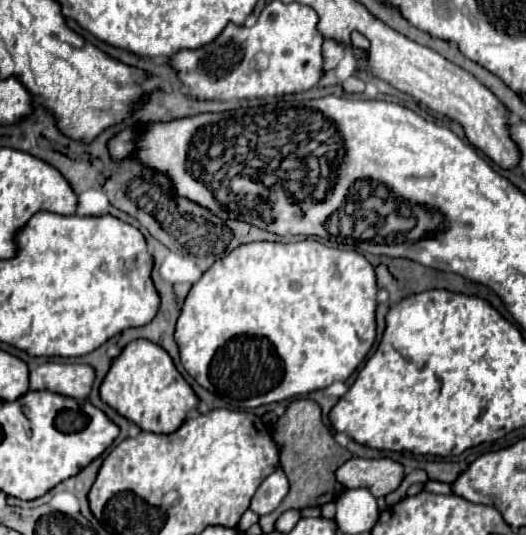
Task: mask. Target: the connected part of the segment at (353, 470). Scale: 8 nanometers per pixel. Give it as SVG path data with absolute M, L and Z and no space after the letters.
M349 458L335 472L337 482L343 488L367 488L375 498L387 496L403 480L403 466L389 460L367 460L367 458Z

